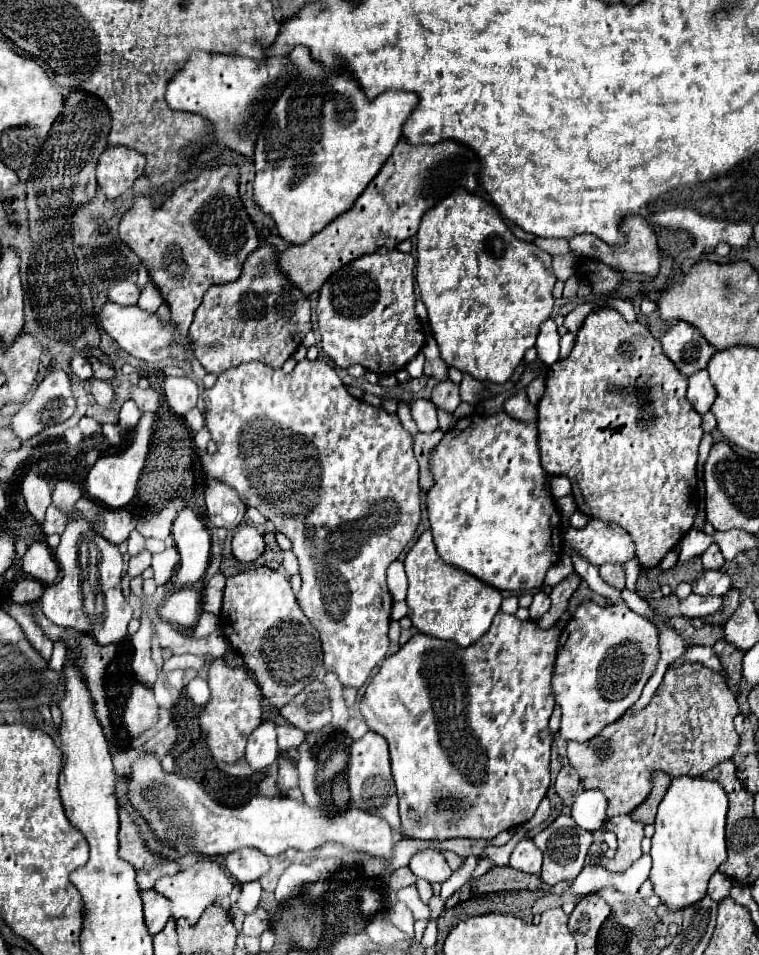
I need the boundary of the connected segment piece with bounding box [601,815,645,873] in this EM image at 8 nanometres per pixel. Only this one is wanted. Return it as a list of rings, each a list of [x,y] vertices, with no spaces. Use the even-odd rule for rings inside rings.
[[[629,815],[615,816],[607,820],[606,828],[615,832],[618,840],[617,855],[613,859],[603,859],[603,867],[613,872],[624,872],[641,857],[643,823]]]

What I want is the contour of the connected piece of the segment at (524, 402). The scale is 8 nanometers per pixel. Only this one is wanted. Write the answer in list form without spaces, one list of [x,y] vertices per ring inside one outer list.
[[[519,389],[515,395],[511,395],[511,397],[503,403],[503,407],[507,409],[507,413],[513,413],[513,415],[515,415],[517,419],[521,419],[521,421],[527,421],[527,423],[535,421],[535,407],[529,403],[525,389]]]

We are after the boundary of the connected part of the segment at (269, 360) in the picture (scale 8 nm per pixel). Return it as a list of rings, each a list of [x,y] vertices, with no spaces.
[[[259,247],[247,259],[239,281],[211,287],[205,293],[189,337],[195,345],[195,357],[207,373],[219,375],[249,361],[261,361],[279,369],[311,331],[309,299],[279,271],[275,257],[277,251],[273,247]]]

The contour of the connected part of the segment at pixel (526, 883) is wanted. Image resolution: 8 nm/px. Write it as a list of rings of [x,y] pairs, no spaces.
[[[491,867],[483,877],[465,883],[457,893],[453,893],[445,907],[455,907],[461,901],[467,901],[477,895],[495,893],[495,891],[519,891],[519,889],[543,889],[543,881],[537,875],[527,875],[513,867]]]

